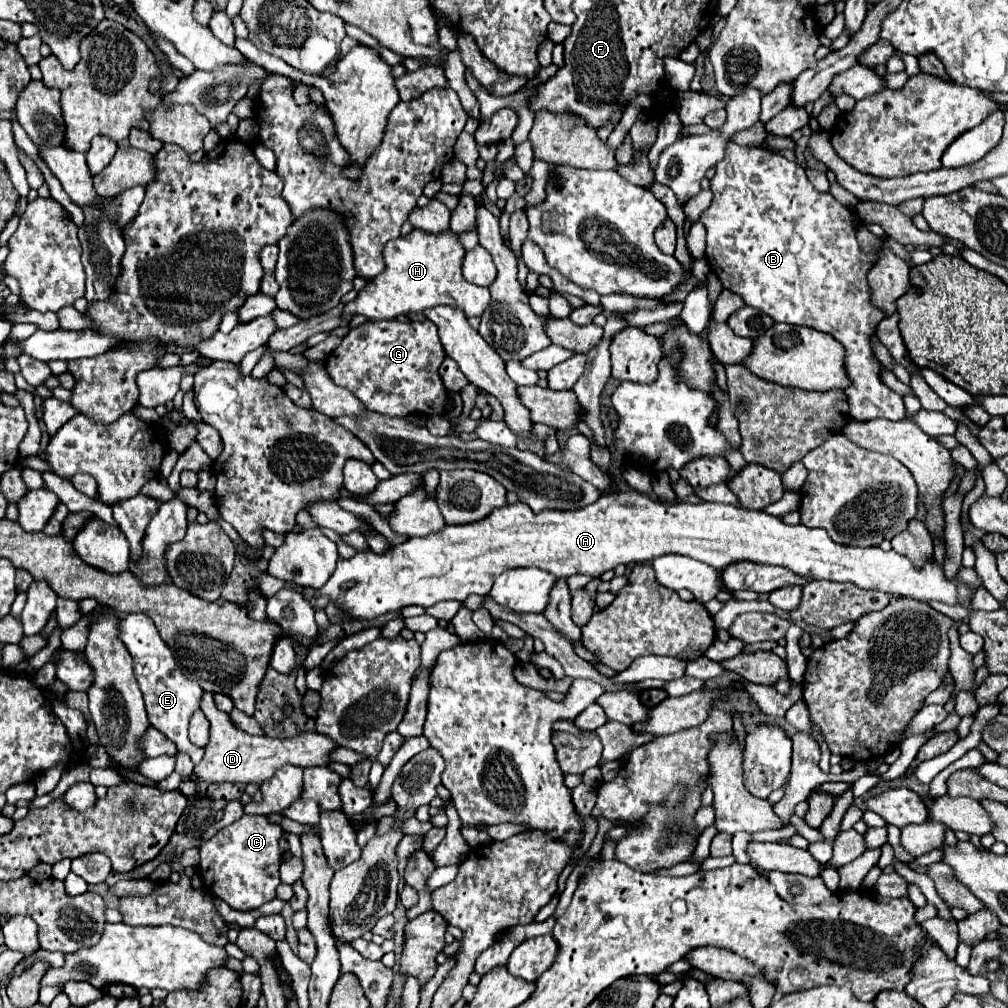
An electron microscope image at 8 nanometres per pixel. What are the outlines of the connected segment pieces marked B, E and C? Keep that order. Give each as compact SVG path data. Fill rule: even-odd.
M735 141L727 143L723 161L715 165L711 191L713 203L701 215L701 223L707 229L705 259L711 271L721 279L723 287L741 295L747 305L761 309L779 323L813 327L833 335L839 343L843 343L847 349L847 373L853 381L853 385L845 389L853 419L905 419L903 397L881 383L881 365L877 363L869 345L869 335L875 333L877 323L885 315L869 301L867 271L877 259L873 255L865 255L859 249L855 239L855 231L859 227L855 211L851 213L851 209L835 201L833 195L817 191L809 183L805 169L799 169L797 163L789 163L781 153L757 145L737 145Z
M127 615L121 623L121 641L127 645L129 653L135 659L135 677L143 691L149 723L155 729L159 729L163 735L167 735L177 745L179 753L187 753L197 765L197 761L203 757L203 749L189 741L187 729L189 729L191 715L201 709L203 689L199 687L197 681L189 681L185 673L179 669L171 649L159 637L159 631L155 629L155 623L151 621L151 617Z
M243 815L229 827L223 827L211 839L203 841L199 853L199 875L205 883L205 889L213 897L221 897L231 908L238 911L250 911L275 899L275 889L281 883L279 879L279 837L283 829L279 825L269 823L265 817L249 817Z

